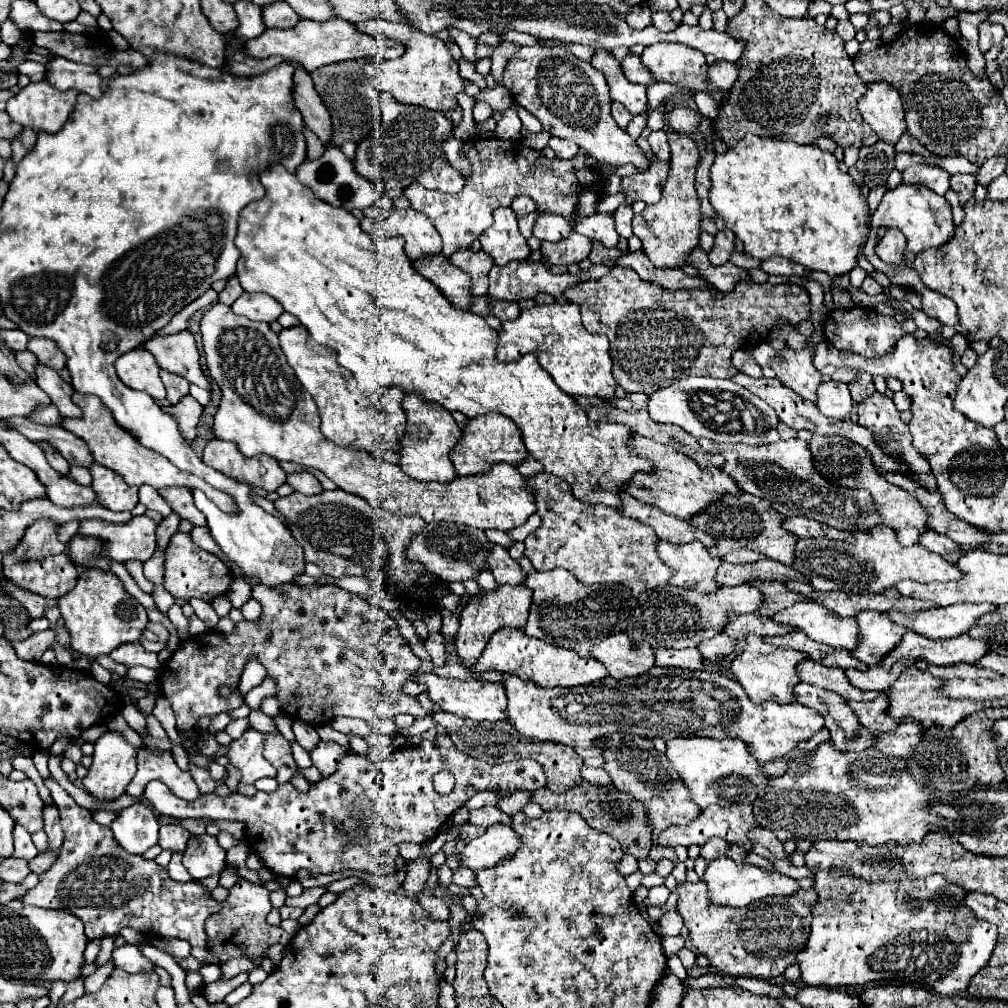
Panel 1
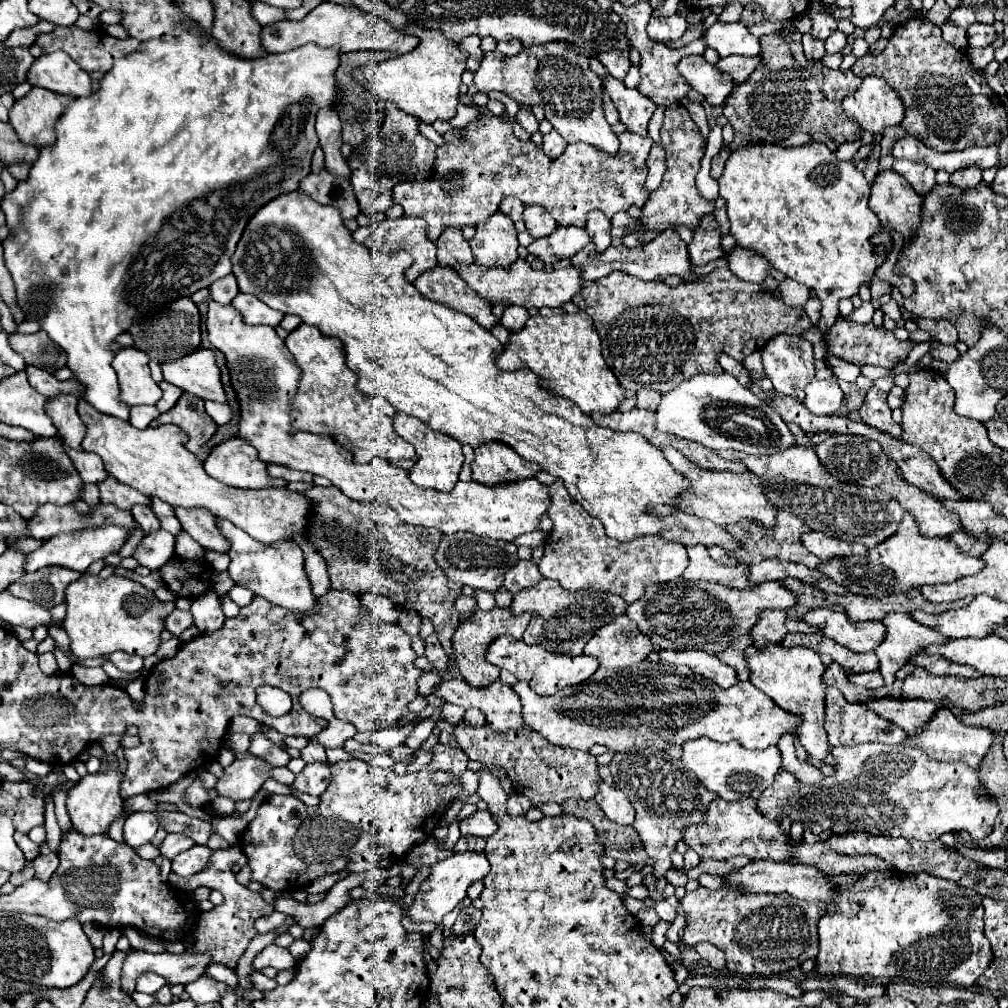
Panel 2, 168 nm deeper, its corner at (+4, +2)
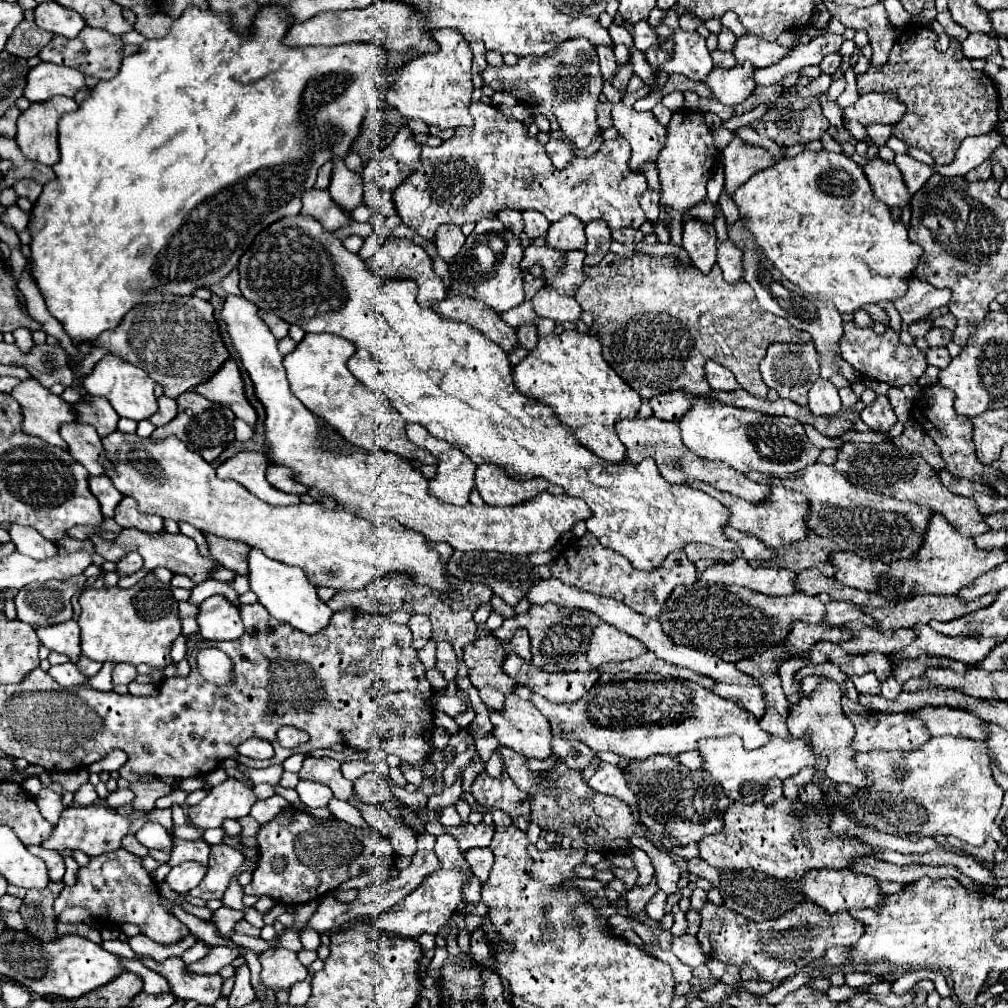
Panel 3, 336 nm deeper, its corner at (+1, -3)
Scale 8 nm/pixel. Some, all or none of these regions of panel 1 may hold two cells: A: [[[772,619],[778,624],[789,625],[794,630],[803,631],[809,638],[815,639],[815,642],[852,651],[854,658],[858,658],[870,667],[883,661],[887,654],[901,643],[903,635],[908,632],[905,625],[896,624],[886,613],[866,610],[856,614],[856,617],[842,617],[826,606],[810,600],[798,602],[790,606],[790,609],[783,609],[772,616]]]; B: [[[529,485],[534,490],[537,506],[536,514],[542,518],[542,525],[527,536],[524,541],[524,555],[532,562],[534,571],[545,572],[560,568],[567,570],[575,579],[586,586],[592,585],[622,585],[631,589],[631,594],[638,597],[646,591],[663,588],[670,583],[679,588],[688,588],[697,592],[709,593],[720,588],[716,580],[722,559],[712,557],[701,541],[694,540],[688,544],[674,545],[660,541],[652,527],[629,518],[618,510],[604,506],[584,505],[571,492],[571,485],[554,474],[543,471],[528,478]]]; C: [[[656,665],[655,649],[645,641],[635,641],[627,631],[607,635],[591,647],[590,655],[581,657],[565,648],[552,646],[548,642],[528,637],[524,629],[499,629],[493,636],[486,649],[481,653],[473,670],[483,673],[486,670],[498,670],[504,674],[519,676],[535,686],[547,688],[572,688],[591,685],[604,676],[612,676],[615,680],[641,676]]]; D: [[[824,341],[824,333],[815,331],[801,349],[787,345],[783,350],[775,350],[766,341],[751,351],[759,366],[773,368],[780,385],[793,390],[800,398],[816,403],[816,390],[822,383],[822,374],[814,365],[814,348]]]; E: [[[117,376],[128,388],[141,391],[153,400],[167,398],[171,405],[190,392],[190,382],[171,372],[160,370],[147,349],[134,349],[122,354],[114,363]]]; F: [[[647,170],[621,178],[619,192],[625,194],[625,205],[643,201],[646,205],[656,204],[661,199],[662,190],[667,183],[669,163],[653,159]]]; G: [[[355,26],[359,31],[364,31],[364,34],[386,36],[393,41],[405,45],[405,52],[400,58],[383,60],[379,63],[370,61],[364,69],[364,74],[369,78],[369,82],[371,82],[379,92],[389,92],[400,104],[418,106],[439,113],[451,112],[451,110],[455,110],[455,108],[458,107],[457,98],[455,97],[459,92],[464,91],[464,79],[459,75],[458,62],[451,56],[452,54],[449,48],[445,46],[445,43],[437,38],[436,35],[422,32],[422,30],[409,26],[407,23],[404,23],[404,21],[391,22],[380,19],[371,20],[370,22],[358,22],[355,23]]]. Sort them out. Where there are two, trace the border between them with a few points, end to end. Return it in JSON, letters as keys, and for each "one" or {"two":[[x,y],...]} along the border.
{"A":{"two":[[856,617],[860,640],[857,647],[852,651]]},"B":{"two":[[660,541],[655,545],[656,553],[674,571],[668,579],[669,582]]},"C":{"two":[[589,655],[596,658],[604,666],[608,674]]},"D":"one","E":{"two":[[160,370],[159,377],[164,385],[166,397]]},"F":"one","G":"one"}

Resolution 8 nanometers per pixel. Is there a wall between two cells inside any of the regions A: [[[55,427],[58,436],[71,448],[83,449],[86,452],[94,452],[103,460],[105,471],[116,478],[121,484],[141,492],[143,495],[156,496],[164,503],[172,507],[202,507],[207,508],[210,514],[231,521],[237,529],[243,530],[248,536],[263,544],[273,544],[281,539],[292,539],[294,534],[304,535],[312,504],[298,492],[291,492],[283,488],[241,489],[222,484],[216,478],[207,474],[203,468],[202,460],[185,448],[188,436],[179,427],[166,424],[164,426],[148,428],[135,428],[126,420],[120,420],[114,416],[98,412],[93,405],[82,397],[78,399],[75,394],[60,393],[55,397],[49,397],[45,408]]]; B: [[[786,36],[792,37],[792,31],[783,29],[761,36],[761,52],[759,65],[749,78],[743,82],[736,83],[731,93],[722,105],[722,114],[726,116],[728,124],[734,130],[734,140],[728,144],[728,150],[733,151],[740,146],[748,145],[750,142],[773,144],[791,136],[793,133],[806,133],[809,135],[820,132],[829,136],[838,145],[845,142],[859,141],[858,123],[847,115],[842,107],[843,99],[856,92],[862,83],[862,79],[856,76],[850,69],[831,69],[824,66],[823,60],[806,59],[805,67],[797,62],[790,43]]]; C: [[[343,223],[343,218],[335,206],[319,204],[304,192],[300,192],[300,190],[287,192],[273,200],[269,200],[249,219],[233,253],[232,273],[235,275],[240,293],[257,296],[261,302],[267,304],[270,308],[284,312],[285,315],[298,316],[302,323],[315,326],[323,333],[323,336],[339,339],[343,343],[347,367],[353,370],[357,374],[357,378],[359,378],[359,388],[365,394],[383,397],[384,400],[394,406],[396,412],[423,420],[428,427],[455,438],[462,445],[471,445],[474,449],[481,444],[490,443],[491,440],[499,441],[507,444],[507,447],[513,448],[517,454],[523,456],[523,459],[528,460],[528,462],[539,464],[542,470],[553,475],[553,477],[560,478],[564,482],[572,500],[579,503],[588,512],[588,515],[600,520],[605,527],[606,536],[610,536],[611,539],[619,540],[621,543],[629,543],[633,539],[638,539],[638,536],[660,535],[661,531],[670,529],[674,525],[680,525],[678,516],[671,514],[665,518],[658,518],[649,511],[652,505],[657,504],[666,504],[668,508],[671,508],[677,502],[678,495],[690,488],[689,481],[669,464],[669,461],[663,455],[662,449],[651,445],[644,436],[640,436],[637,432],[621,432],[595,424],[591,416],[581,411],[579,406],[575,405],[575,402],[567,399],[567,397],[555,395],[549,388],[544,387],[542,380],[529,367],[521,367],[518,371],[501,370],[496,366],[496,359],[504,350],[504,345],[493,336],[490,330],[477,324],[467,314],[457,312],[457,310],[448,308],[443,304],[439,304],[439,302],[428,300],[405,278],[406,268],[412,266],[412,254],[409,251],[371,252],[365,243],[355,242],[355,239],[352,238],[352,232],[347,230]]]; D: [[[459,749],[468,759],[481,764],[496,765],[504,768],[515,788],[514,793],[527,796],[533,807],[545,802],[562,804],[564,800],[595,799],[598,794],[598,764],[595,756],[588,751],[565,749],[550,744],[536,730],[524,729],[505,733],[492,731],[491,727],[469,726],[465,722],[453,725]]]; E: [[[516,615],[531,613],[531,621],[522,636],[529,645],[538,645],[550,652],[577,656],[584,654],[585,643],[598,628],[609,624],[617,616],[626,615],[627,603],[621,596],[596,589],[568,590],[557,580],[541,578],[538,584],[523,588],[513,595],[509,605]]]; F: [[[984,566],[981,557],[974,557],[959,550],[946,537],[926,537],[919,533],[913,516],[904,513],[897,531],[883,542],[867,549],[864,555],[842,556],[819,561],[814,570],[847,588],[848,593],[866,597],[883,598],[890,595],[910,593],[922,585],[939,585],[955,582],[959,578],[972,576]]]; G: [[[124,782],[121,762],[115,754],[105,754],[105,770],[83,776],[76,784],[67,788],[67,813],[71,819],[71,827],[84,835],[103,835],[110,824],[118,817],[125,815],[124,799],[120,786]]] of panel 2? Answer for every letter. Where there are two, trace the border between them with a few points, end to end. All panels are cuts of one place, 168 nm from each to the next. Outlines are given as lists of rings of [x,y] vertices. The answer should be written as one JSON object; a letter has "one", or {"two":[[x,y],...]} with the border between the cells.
{"A":{"two":[[78,399],[76,410],[86,427],[86,433],[80,443],[82,448]]},"B":"one","C":"one","D":"one","E":"one","F":"one","G":"one"}

